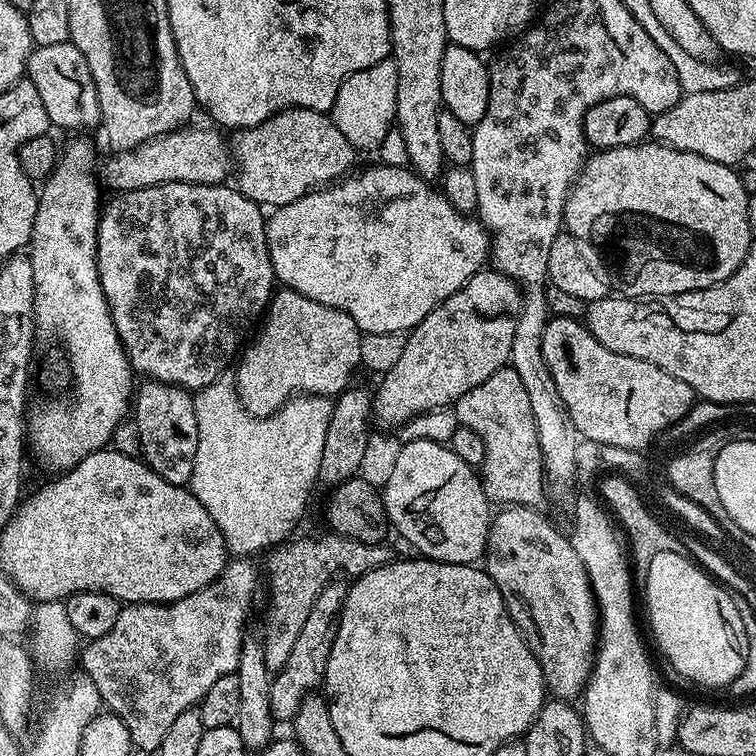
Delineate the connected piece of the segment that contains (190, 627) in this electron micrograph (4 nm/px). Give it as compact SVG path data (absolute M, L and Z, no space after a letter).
M248 558L229 559L222 574L210 586L169 604L124 604L113 628L102 634L102 638L83 645L78 656L79 667L84 667L81 668L83 675L94 682L103 707L126 722L133 749L159 753L162 738L166 738L174 718L188 708L196 708L218 678L235 673L246 635L244 623L256 592L256 568L252 563Z

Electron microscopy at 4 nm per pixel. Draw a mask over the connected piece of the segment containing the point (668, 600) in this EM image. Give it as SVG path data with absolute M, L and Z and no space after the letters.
M663 552L646 565L648 577L644 580L644 596L648 599L648 620L652 623L656 644L678 675L704 688L735 685L738 674L742 674L742 666L746 666L748 653L748 629L742 622L741 605L735 604L733 593L717 583L700 564L680 558L680 552Z

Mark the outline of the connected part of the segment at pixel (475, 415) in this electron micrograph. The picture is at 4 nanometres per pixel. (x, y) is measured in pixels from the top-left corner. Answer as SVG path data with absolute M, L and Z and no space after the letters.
M510 366L490 374L486 382L474 386L454 405L457 421L474 430L484 443L482 483L489 501L500 506L536 506L546 492L544 460L536 437L530 398L522 387L522 378Z

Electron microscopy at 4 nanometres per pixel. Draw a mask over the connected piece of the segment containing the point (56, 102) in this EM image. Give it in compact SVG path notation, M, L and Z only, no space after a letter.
M71 44L58 46L35 46L28 55L28 71L26 78L38 90L42 98L42 106L46 106L49 125L53 129L65 128L68 134L84 134L87 128L100 124L100 107L98 94L94 86L94 78L90 74L90 66L86 66L86 58L82 58L82 50Z

